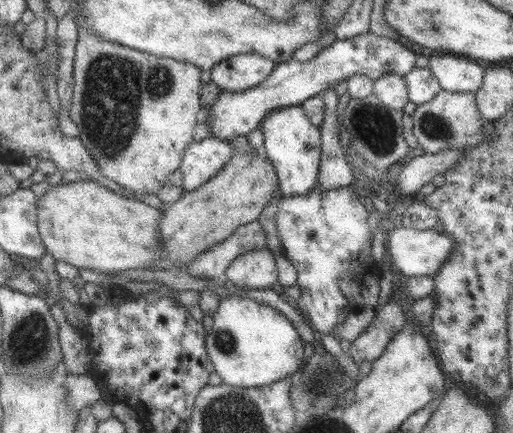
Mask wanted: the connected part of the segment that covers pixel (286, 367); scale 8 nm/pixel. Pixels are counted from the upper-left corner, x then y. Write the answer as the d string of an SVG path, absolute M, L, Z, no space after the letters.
M231 294L221 300L213 319L213 326L207 332L207 350L210 352L210 359L214 362L215 373L224 383L244 388L257 388L290 377L302 368L305 342L296 331L296 327L292 325L292 321L288 321L274 307L258 303L248 297L242 299L239 295Z

